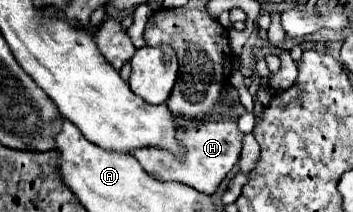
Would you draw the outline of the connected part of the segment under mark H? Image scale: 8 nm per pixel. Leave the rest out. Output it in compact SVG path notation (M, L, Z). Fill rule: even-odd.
M235 105L231 111L231 119L227 121L207 121L207 123L197 123L191 129L179 127L177 131L177 139L187 147L187 157L185 161L177 161L169 151L157 149L157 147L145 147L145 149L137 149L137 153L133 151L133 155L137 157L137 161L141 163L141 167L155 179L159 181L177 181L177 183L185 183L201 193L211 195L219 183L225 179L225 175L233 169L233 165L237 163L239 155L241 155L241 139L243 133L237 129L237 117L243 115L243 105Z

